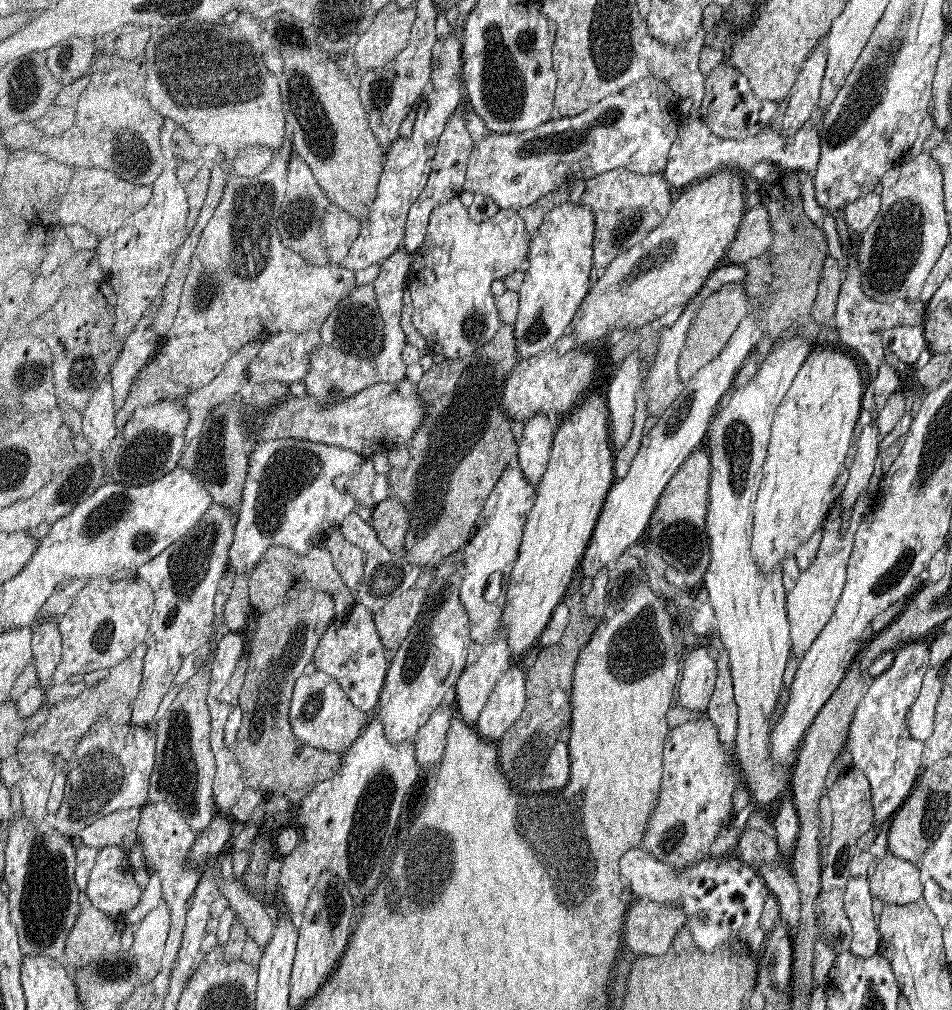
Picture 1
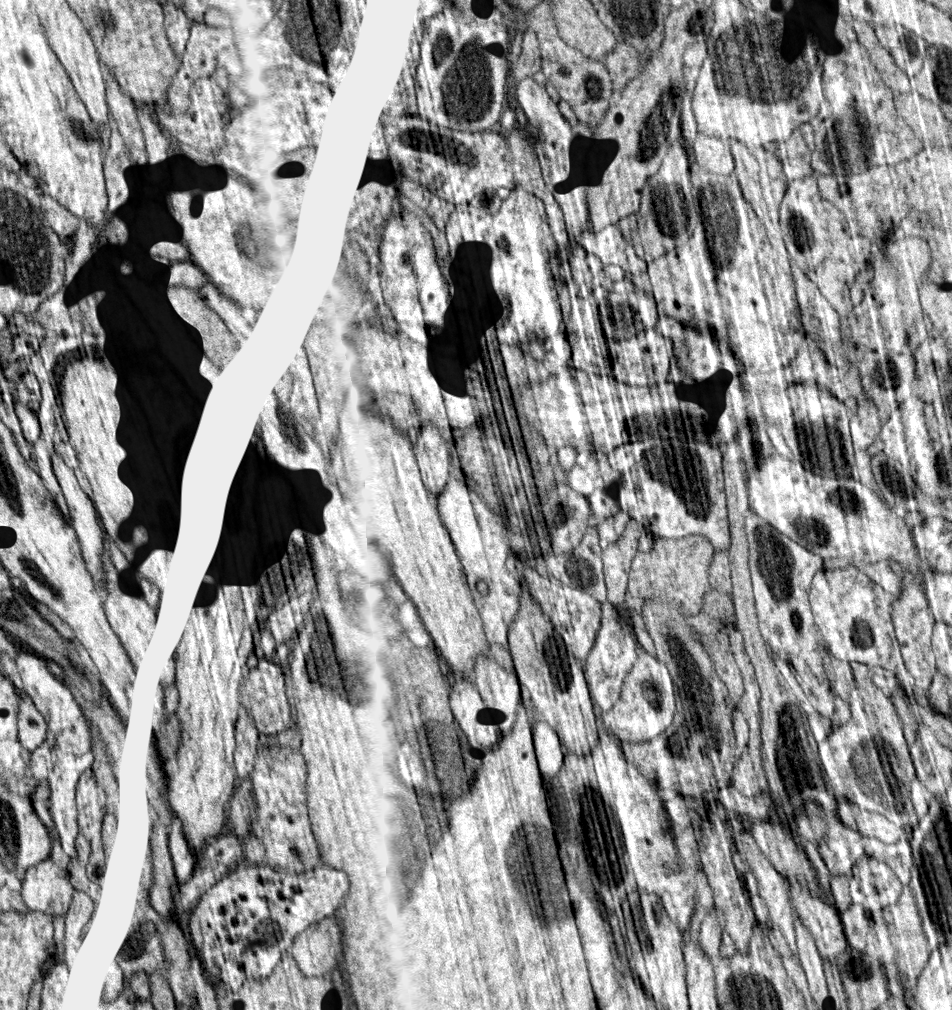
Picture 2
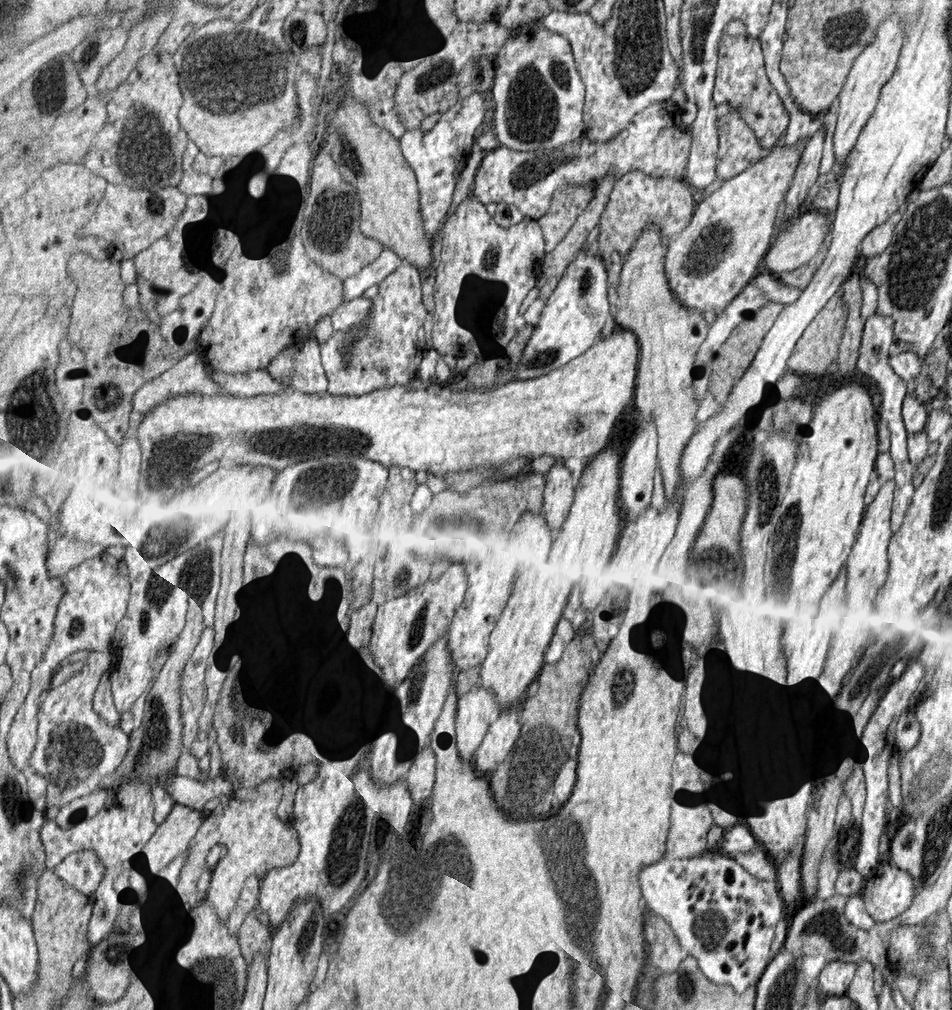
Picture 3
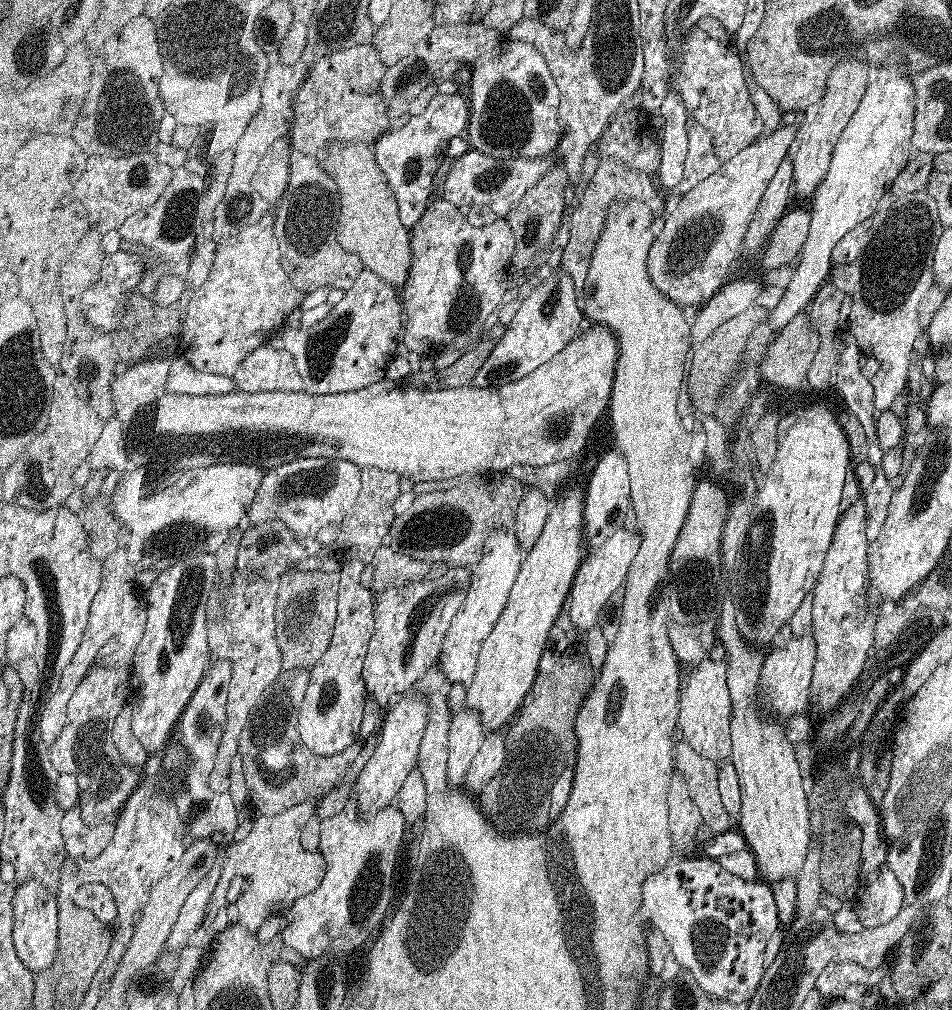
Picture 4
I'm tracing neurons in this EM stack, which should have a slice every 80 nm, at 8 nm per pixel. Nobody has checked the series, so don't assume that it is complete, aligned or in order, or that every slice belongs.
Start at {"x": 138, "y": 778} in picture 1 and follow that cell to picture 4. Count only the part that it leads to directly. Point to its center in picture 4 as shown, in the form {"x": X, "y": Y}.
{"x": 95, "y": 746}

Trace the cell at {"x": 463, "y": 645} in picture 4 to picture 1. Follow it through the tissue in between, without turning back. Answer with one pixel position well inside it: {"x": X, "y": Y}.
{"x": 494, "y": 542}

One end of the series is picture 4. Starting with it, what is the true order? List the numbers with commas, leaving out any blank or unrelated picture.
4, 3, 2, 1

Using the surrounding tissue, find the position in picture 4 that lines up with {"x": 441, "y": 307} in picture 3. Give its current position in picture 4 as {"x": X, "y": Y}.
{"x": 414, "y": 311}

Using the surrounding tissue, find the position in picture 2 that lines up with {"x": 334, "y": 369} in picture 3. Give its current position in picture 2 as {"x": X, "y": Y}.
{"x": 661, "y": 352}

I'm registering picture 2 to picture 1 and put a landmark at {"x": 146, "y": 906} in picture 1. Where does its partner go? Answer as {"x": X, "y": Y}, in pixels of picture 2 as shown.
{"x": 838, "y": 906}

